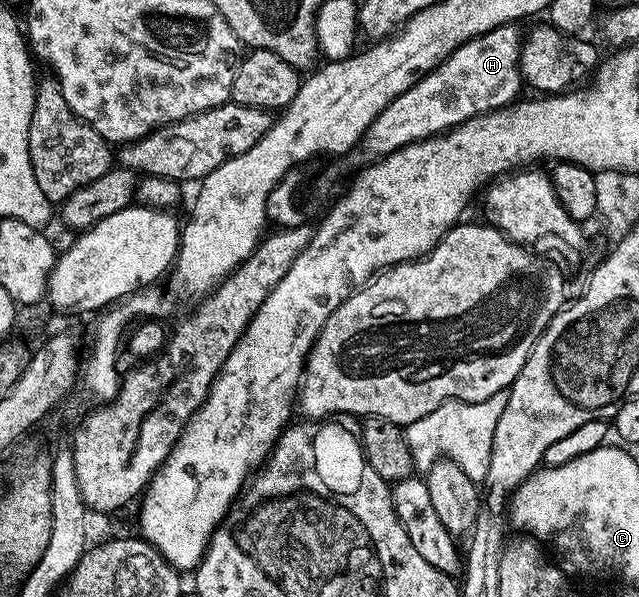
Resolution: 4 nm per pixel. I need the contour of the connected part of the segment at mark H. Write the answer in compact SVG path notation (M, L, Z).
M504 24L501 28L476 36L474 40L468 40L466 44L456 48L441 65L420 80L416 80L406 92L396 96L371 122L371 126L361 137L359 151L361 150L366 156L366 161L376 162L403 146L438 136L441 132L447 132L450 128L459 126L471 118L482 116L485 112L494 112L497 108L505 108L508 104L514 103L522 95L521 88L523 89L519 67L523 36L516 30L517 28L512 24Z

